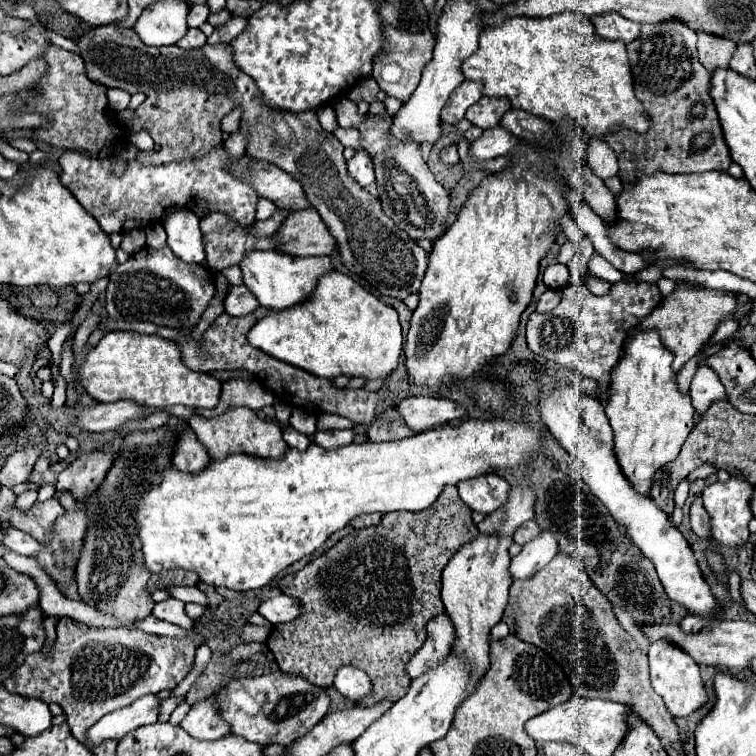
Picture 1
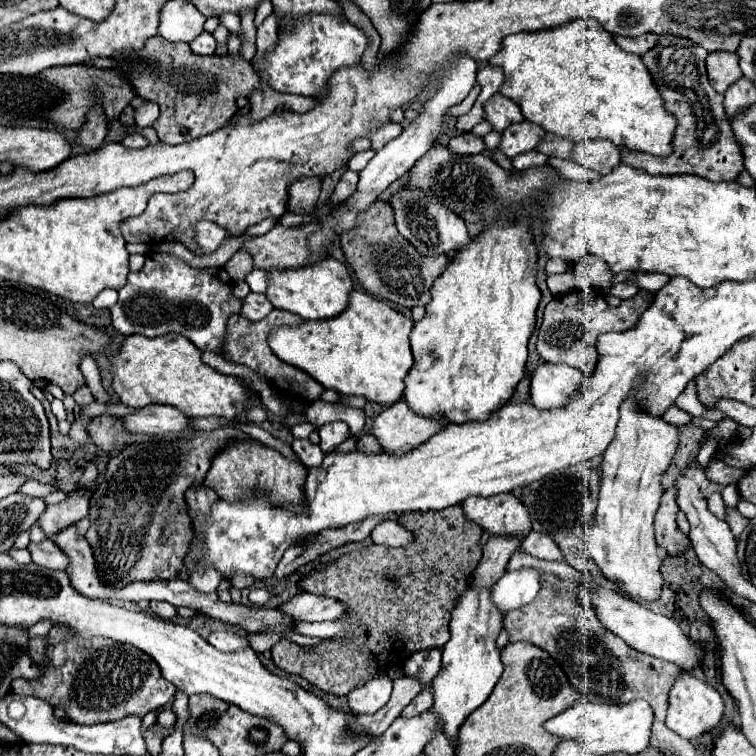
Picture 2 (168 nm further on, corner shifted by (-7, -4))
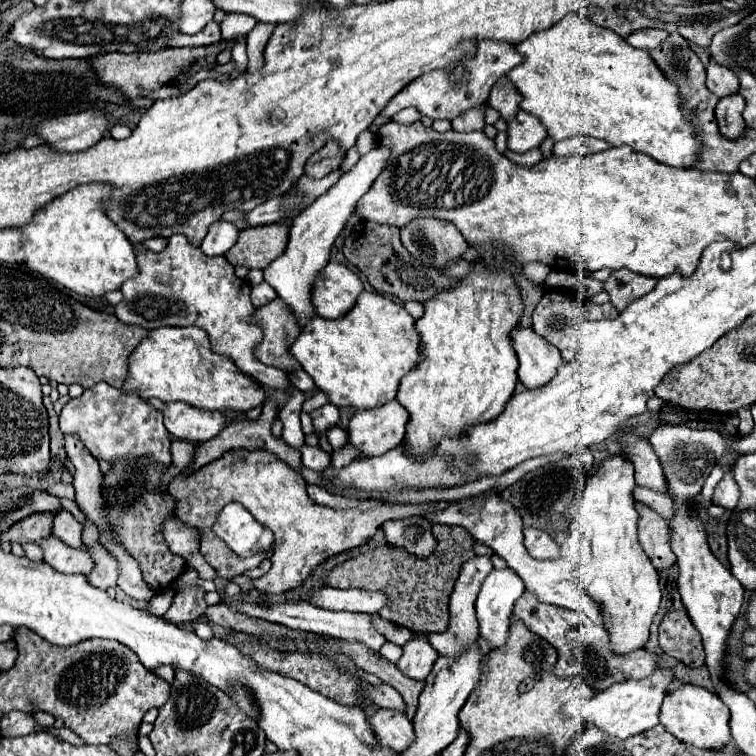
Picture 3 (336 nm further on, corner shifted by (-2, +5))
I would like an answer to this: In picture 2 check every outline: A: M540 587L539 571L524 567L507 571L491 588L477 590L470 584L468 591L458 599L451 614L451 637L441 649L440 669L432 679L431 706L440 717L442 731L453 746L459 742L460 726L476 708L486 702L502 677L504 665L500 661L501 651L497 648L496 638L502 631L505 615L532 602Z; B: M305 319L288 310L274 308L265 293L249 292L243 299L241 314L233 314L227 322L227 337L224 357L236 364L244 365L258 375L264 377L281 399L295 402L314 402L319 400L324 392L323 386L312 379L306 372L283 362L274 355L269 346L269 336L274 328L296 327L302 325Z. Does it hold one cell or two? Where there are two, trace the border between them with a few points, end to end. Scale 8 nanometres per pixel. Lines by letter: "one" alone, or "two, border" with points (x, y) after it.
A: two, border (491, 588), (489, 597), (495, 607), (504, 615)
B: two, border (274, 309), (256, 321), (240, 315)

